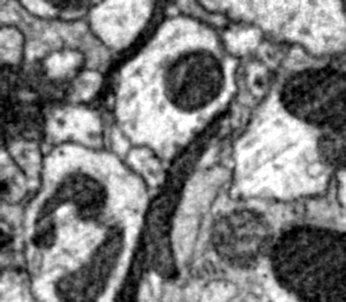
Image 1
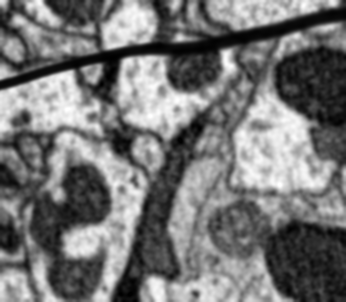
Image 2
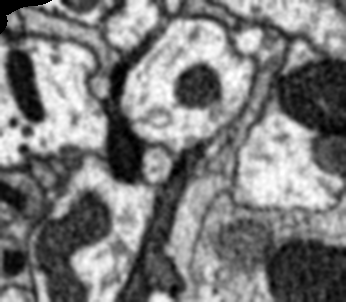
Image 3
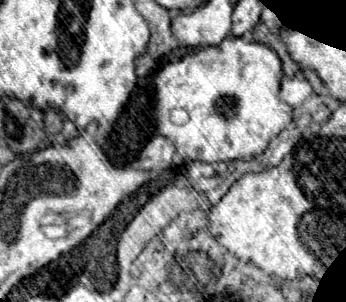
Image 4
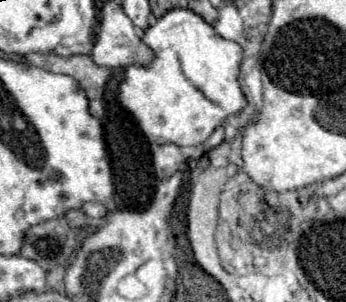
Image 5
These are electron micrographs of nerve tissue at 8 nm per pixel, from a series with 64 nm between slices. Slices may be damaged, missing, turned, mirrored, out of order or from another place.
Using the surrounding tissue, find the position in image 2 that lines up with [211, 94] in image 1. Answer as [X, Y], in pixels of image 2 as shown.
[207, 74]

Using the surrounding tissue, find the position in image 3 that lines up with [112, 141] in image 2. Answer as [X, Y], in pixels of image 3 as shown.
[115, 155]

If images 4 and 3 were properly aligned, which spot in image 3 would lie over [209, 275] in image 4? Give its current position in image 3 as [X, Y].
[263, 243]

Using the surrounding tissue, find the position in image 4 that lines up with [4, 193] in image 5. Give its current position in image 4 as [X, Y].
[20, 67]

